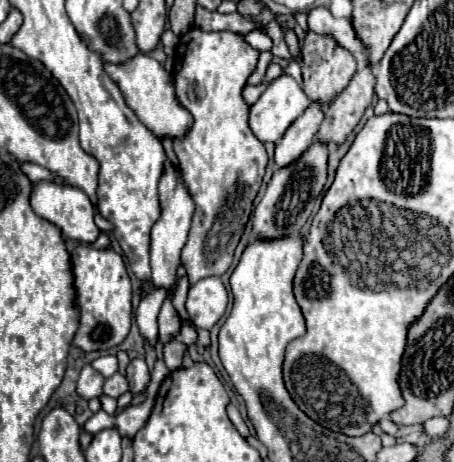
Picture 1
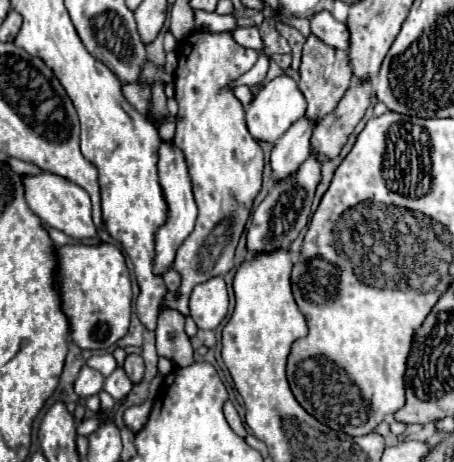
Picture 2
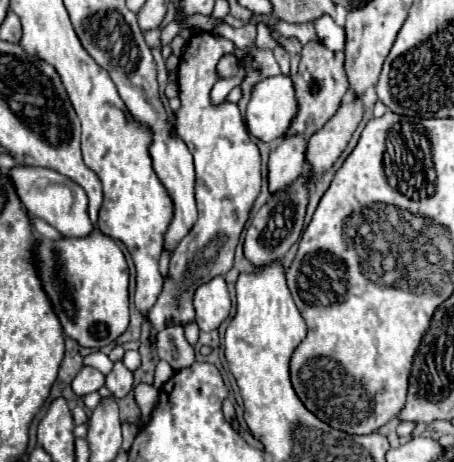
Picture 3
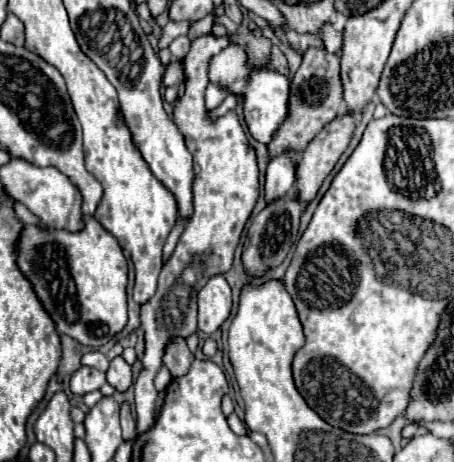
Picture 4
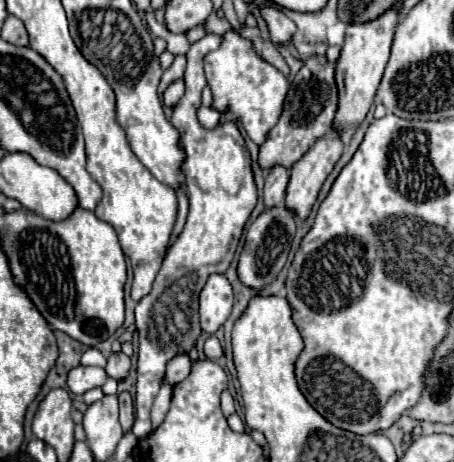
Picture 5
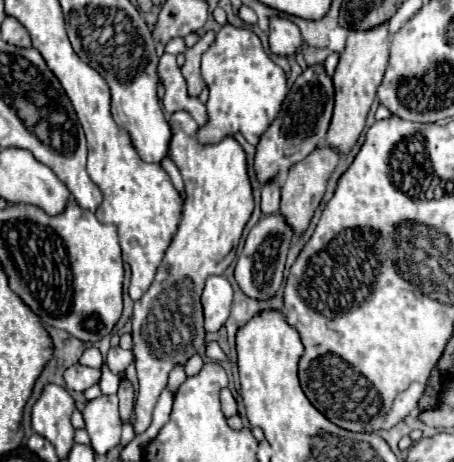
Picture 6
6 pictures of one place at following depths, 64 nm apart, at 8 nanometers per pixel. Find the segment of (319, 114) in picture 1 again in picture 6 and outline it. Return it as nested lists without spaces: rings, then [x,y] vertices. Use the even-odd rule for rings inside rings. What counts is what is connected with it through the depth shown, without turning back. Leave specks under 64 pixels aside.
[[[272,178],[262,188],[262,214],[272,214],[280,210],[280,180]]]

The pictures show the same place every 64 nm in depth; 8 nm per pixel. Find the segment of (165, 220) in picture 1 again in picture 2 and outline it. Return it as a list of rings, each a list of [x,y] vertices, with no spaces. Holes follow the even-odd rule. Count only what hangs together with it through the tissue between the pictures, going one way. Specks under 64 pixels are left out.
[[[162,142],[160,150],[160,160],[158,160],[158,172],[160,172],[160,186],[162,186],[162,194],[168,206],[168,216],[166,222],[156,230],[156,258],[154,258],[154,272],[156,276],[162,276],[164,272],[168,272],[172,268],[176,250],[180,248],[180,244],[186,240],[186,236],[192,232],[198,210],[196,210],[196,202],[192,196],[192,184],[188,180],[188,166],[184,164],[184,156],[180,156],[180,152],[176,152],[174,144],[166,144]]]

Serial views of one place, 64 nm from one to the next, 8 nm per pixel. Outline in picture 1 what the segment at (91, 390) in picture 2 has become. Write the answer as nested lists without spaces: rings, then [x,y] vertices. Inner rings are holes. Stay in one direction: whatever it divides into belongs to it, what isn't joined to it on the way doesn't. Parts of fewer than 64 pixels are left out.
[[[86,364],[80,372],[80,378],[78,378],[78,386],[76,386],[76,392],[90,400],[90,398],[98,398],[102,396],[102,384],[104,384],[104,378],[100,372],[96,372],[90,364]]]

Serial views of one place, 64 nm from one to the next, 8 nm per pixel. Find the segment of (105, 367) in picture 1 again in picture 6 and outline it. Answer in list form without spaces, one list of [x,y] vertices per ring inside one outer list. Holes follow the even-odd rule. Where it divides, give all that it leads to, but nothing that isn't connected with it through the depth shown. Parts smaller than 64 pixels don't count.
[[[88,346],[86,352],[84,352],[82,358],[80,358],[80,364],[82,364],[82,366],[90,366],[90,368],[100,368],[100,366],[104,364],[104,358],[102,358],[102,354],[100,354],[98,348]]]

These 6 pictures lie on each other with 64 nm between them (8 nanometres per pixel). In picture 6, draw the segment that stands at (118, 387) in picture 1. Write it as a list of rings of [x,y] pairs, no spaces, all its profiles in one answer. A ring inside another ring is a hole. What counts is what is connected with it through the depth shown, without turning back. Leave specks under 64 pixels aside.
[[[110,348],[110,352],[108,352],[108,356],[106,356],[106,366],[114,372],[114,374],[118,374],[118,376],[122,376],[124,374],[124,370],[132,364],[132,352],[130,350],[122,350],[122,348]]]

